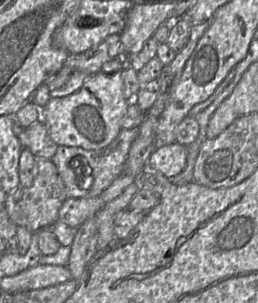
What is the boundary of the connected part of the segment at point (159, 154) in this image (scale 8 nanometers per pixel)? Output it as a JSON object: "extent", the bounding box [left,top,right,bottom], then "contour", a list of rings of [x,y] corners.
{"extent":[147,142,186,179],"contour":[[[173,142],[156,147],[148,158],[147,167],[150,170],[160,172],[169,179],[180,174],[185,168],[186,162],[186,146],[178,142]]]}

